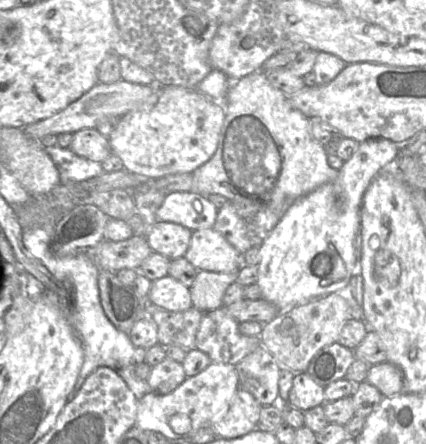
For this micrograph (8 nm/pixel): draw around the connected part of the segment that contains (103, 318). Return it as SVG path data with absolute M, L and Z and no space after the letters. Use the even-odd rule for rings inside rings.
M88 250L76 256L64 258L43 257L39 260L52 274L55 282L70 295L74 313L78 319L78 335L75 336L78 336L82 342L84 362L73 394L78 392L85 379L99 367L111 367L118 370L128 366L136 366L134 353L137 347L131 342L129 334L118 330L104 313L100 301L99 269Z

